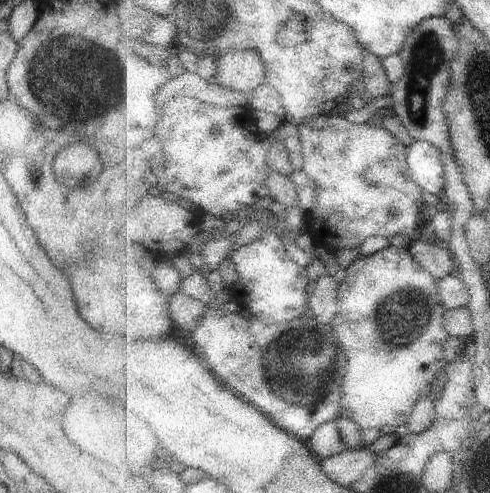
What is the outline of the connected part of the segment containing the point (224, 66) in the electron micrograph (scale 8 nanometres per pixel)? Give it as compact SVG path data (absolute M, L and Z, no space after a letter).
M254 50L224 52L220 60L216 83L240 93L251 93L262 84L269 83L262 58Z

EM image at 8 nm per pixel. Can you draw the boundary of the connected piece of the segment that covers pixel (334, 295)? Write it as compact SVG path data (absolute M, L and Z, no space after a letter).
M323 276L316 281L310 297L310 315L322 325L330 325L339 313L339 284L332 276Z

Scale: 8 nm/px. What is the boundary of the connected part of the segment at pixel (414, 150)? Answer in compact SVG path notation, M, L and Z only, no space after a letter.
M414 141L409 147L409 168L412 180L422 186L426 193L440 196L447 186L446 169L443 165L443 153L433 144L427 141Z

